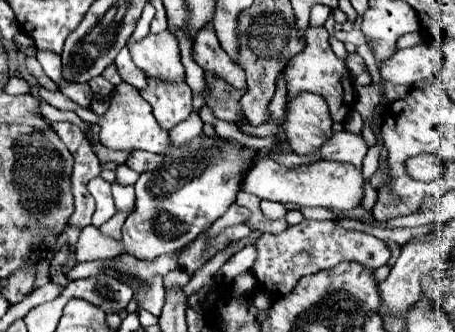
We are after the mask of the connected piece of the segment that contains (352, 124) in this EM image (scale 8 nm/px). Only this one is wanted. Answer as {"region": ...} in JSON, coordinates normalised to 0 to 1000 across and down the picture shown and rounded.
{"region":[[[771,334],[771,346],[763,352],[758,364],[758,389],[771,395],[771,401],[793,401],[793,383],[798,383],[798,358],[785,334]]]}

